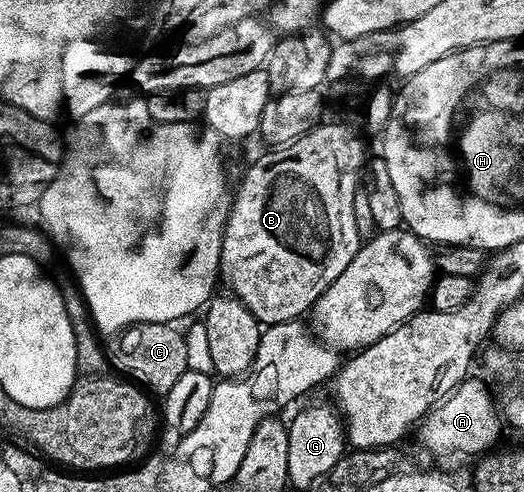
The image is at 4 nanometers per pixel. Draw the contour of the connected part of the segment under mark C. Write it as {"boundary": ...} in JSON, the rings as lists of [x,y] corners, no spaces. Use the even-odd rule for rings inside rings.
{"boundary":[[[173,322],[132,324],[114,339],[114,344],[109,344],[109,366],[115,367],[119,376],[141,385],[147,392],[155,391],[158,397],[166,396],[191,366],[190,347],[176,328]]]}

